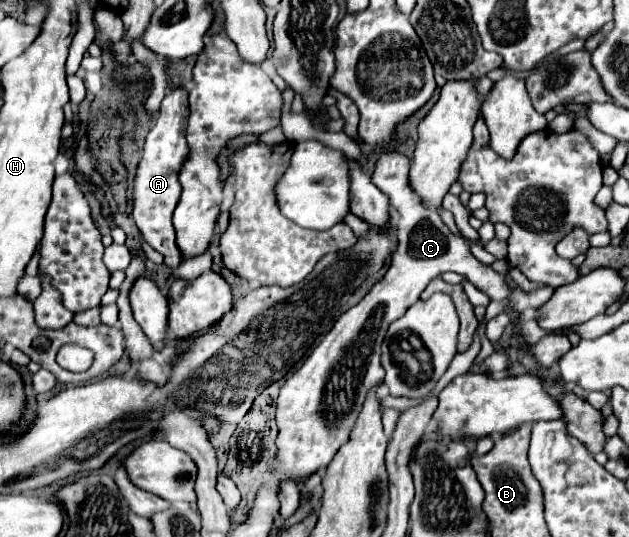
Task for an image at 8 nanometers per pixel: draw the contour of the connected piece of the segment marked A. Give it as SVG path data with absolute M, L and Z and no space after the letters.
M183 87L169 91L161 103L161 115L147 135L143 159L137 167L135 187L133 187L133 219L135 219L143 239L165 257L165 263L171 269L175 269L181 263L181 255L175 245L171 215L181 197L179 171L181 171L185 159L189 157L189 145L185 139L187 117L189 117L187 91Z

